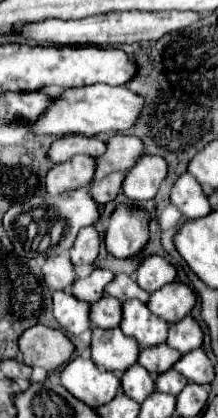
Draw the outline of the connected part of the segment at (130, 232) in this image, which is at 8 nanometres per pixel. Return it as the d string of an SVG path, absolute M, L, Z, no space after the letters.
M117 204L105 230L107 252L117 258L129 258L141 252L149 240L149 214L131 204Z

